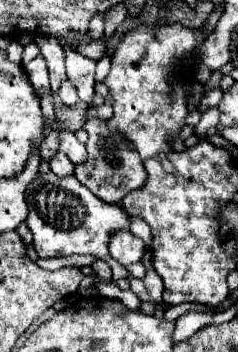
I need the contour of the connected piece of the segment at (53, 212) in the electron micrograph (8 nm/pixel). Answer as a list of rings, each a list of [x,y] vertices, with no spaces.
[[[52,171],[46,175],[38,175],[26,191],[26,203],[28,203],[28,219],[26,225],[32,231],[32,245],[38,253],[38,257],[68,257],[68,255],[94,255],[104,259],[112,269],[112,282],[126,278],[130,281],[130,289],[142,299],[156,307],[170,307],[164,301],[154,301],[142,279],[132,279],[127,269],[114,261],[108,253],[108,241],[114,231],[128,229],[128,215],[118,207],[104,203],[98,199],[88,187],[84,187],[74,175],[68,177],[56,177]]]

